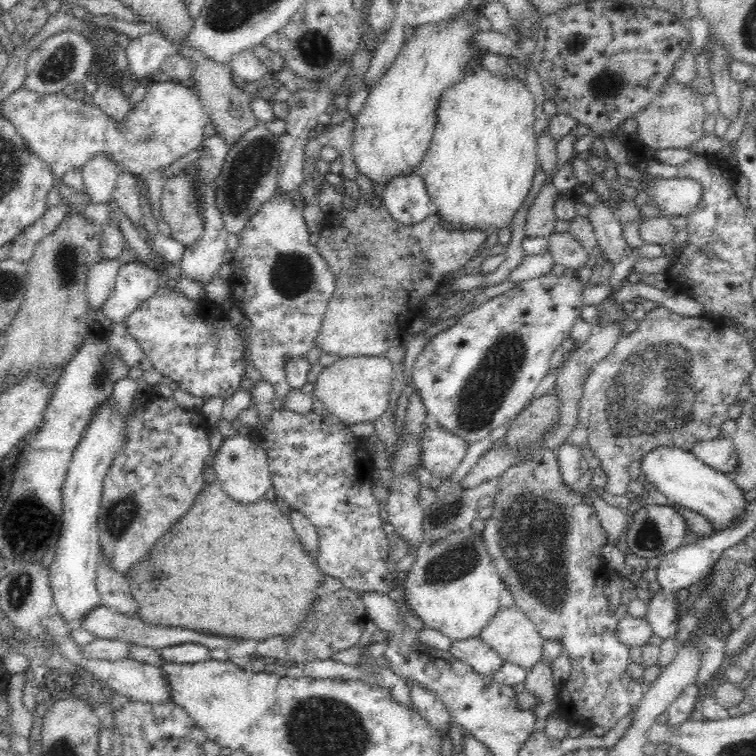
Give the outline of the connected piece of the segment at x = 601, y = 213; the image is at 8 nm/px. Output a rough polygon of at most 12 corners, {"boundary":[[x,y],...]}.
{"boundary":[[606,201],[589,206],[600,252],[618,264],[625,257],[622,225]]}

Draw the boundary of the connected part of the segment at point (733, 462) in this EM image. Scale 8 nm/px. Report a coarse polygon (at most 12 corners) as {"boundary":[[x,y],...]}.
{"boundary":[[732,437],[698,441],[689,451],[710,468],[740,464]]}

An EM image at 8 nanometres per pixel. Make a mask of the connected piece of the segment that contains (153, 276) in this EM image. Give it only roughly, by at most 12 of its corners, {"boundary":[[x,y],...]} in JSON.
{"boundary":[[133,261],[121,265],[101,307],[125,324],[160,288],[158,270]]}

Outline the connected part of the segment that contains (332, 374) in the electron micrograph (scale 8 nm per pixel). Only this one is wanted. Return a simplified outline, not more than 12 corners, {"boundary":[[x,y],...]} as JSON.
{"boundary":[[386,356],[324,366],[312,394],[346,425],[374,423],[390,404]]}

